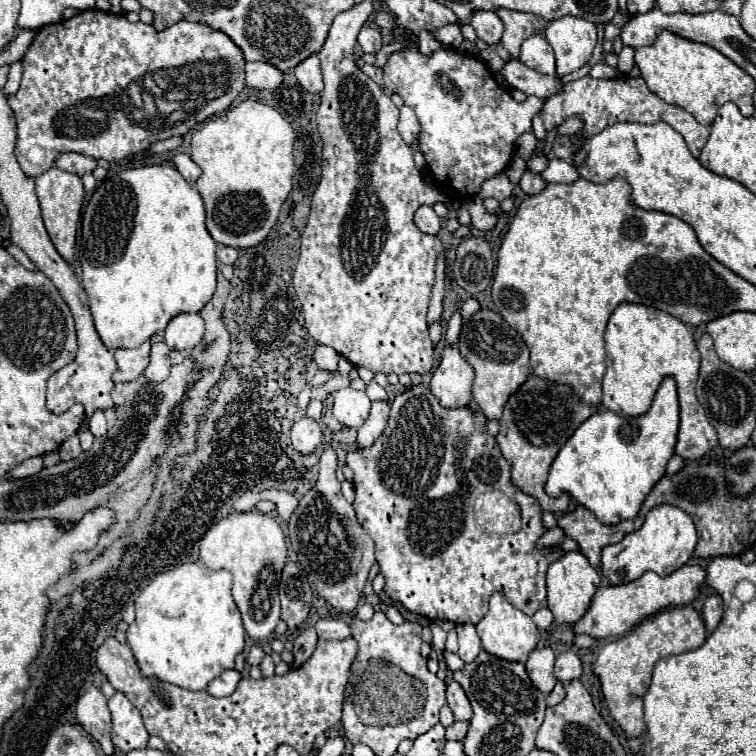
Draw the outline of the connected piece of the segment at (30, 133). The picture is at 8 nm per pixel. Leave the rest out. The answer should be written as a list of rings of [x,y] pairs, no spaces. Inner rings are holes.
[[[84,11],[74,15],[72,19],[62,19],[52,25],[44,25],[36,37],[34,43],[30,45],[30,51],[22,57],[24,61],[24,73],[20,81],[20,89],[14,95],[8,95],[8,105],[14,111],[16,117],[16,129],[18,129],[18,139],[16,139],[16,159],[24,171],[26,177],[36,179],[50,167],[54,167],[54,161],[60,153],[82,153],[92,159],[106,159],[106,161],[122,161],[128,155],[140,155],[146,151],[150,143],[170,139],[170,137],[180,137],[186,135],[190,129],[194,129],[198,123],[206,121],[208,117],[222,113],[230,107],[230,103],[236,99],[236,95],[246,87],[246,75],[244,75],[244,65],[246,59],[242,55],[242,49],[222,31],[210,27],[208,23],[198,23],[198,21],[178,21],[162,31],[156,31],[152,25],[146,23],[130,23],[124,15],[112,15],[112,13],[102,13],[102,11]]]

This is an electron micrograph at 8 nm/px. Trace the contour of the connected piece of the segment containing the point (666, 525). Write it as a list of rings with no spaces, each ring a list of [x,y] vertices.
[[[656,505],[638,531],[632,531],[620,543],[602,549],[602,577],[608,579],[610,585],[624,585],[626,581],[642,577],[646,571],[666,577],[690,561],[696,541],[698,533],[690,515],[674,505]]]

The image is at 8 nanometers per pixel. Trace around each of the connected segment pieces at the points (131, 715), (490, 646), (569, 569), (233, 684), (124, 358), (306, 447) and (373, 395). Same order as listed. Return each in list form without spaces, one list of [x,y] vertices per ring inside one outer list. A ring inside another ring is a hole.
[[[120,691],[108,699],[108,709],[112,713],[112,741],[116,749],[128,753],[132,749],[144,749],[148,743],[148,731],[142,723],[140,711],[128,701]]]
[[[494,593],[490,597],[490,609],[488,609],[486,617],[476,625],[476,633],[482,641],[484,651],[488,651],[500,659],[506,659],[506,661],[524,663],[538,645],[538,629],[532,623],[532,619],[526,613],[522,613],[520,609],[516,609],[514,605],[510,605],[502,593]]]
[[[572,551],[550,563],[546,571],[546,587],[548,587],[548,609],[552,611],[554,619],[560,623],[574,625],[588,611],[592,597],[600,587],[600,575],[596,569],[590,567],[588,559],[582,553]]]
[[[236,669],[224,671],[220,677],[216,677],[214,681],[208,683],[206,693],[210,693],[212,697],[228,697],[236,691],[238,681],[240,681],[240,673]]]
[[[144,341],[136,349],[118,349],[116,361],[118,361],[118,369],[112,375],[114,383],[138,379],[138,375],[146,369],[146,363],[150,361],[150,341]]]
[[[300,417],[294,425],[292,425],[292,447],[300,453],[300,455],[310,455],[314,453],[320,445],[322,445],[322,431],[320,425],[308,417]]]
[[[368,383],[368,387],[366,387],[366,395],[370,397],[370,401],[390,401],[390,397],[388,397],[388,393],[386,393],[386,389],[384,387],[380,387],[378,383]]]

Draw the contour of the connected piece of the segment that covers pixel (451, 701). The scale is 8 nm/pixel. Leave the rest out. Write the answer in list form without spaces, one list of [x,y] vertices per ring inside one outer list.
[[[454,681],[448,685],[448,707],[452,709],[456,721],[468,721],[472,717],[470,703],[468,703],[462,687]]]

